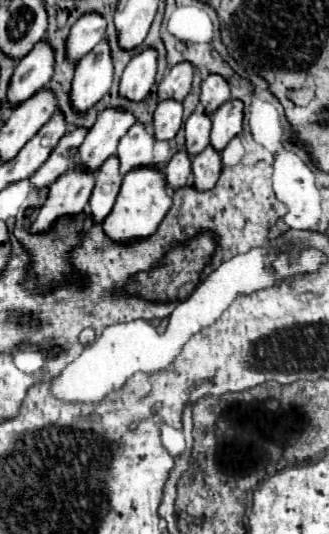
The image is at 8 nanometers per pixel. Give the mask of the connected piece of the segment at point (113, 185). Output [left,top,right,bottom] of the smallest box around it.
[91,156,121,224]

